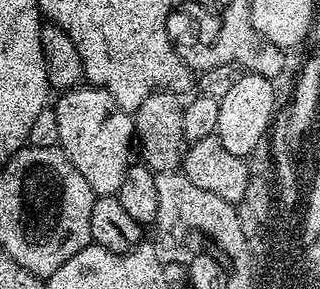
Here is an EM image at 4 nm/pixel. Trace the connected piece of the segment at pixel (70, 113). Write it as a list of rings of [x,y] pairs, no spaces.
[[[82,84],[64,91],[55,102],[57,123],[59,124],[59,146],[65,155],[79,168],[83,180],[91,184],[94,195],[116,195],[123,176],[131,165],[129,145],[135,142],[133,114],[119,108],[119,104],[105,90],[97,86]]]

